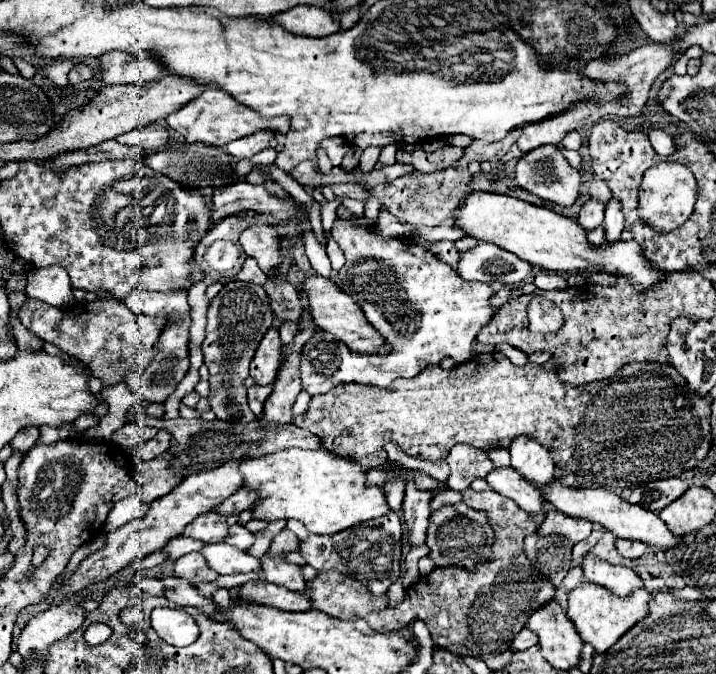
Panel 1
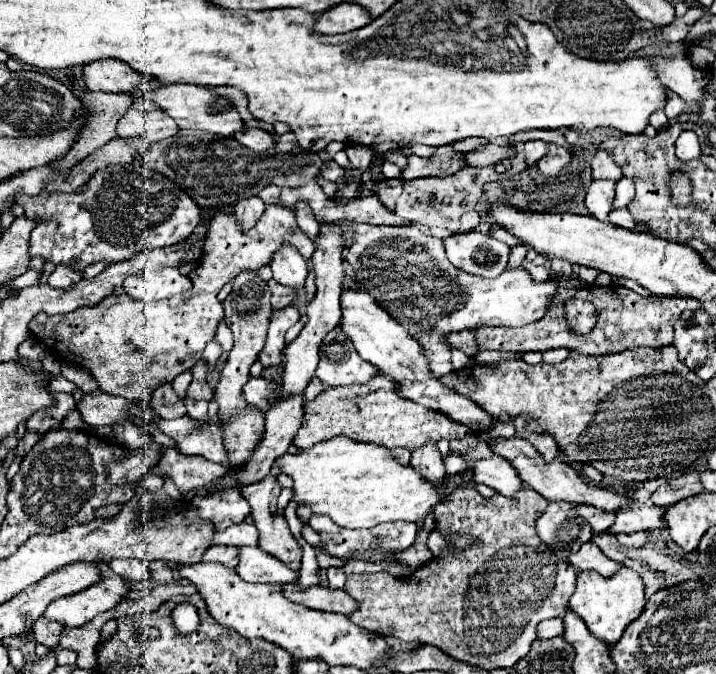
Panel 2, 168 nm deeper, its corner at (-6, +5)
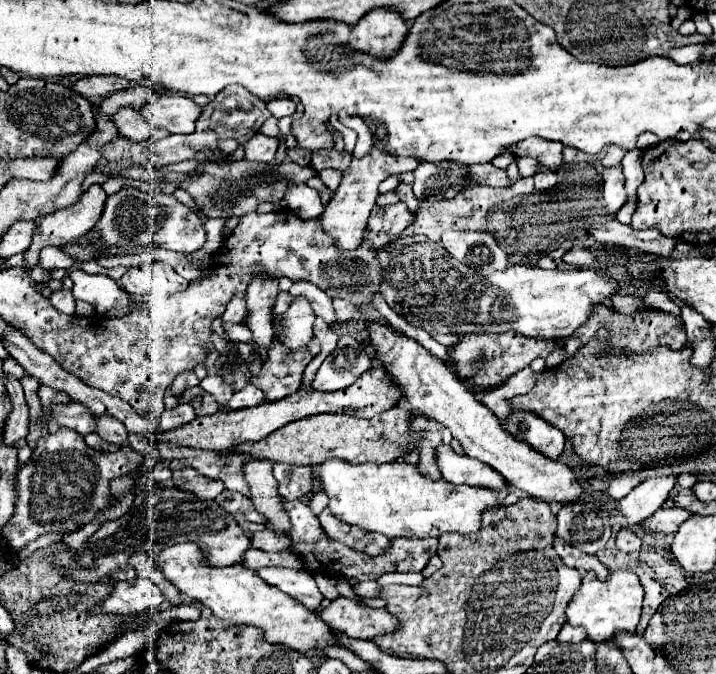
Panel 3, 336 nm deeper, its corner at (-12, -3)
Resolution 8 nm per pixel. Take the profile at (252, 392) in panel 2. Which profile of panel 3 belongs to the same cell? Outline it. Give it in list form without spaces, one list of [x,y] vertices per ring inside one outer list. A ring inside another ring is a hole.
[[[246,384],[242,390],[234,392],[234,396],[230,398],[230,402],[226,404],[230,410],[238,410],[238,408],[252,408],[264,402],[264,394],[260,392],[260,388]]]

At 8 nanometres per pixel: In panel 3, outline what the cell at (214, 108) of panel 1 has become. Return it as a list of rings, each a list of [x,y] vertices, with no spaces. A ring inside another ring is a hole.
[[[180,94],[158,96],[154,102],[142,106],[140,114],[152,126],[166,128],[170,134],[192,134],[200,116],[200,106]]]

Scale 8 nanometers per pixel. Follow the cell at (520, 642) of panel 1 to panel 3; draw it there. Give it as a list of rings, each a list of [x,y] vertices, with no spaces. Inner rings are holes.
[[[566,624],[566,626],[560,630],[560,634],[558,634],[558,640],[560,640],[560,642],[580,642],[580,640],[584,640],[584,638],[588,638],[588,634],[584,632],[584,628],[574,628],[574,626],[570,626],[570,624]]]

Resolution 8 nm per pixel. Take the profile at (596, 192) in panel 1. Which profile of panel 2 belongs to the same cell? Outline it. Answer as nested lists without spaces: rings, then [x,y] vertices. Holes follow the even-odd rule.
[[[598,152],[592,158],[592,178],[616,182],[618,178],[622,178],[622,170],[614,164],[614,160],[608,156],[608,152]]]

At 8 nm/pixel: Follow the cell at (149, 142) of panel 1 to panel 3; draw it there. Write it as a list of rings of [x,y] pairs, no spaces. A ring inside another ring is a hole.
[[[124,106],[120,108],[116,114],[114,114],[114,124],[118,128],[118,132],[128,138],[128,140],[134,140],[134,142],[140,142],[140,140],[146,140],[146,138],[162,138],[166,136],[164,130],[158,130],[154,128],[152,124],[148,124],[142,114],[130,106]]]

